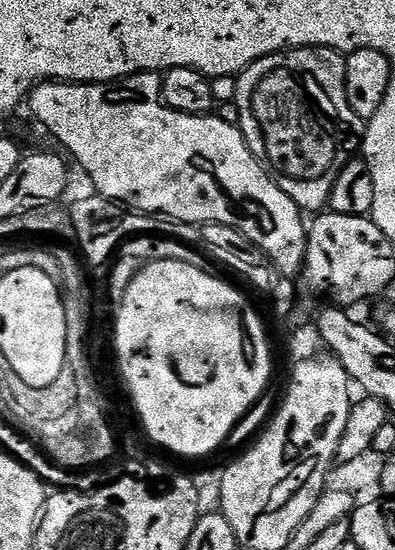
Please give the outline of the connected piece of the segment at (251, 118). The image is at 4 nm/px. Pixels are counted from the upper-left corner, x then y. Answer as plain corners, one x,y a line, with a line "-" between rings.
294,48
283,52
275,52
273,56
263,56
261,60
255,60
249,68
245,68
243,72
239,73
236,81
234,108
240,111
238,127
241,134
244,135
248,149
254,154
254,158
260,163
262,170
266,170
266,174
273,182
305,213
312,212
311,214
316,214
321,210
327,209
328,199
338,174
347,166
349,160
353,159
361,151
364,129
366,127
366,121
358,118
358,114
354,114
354,110
350,110
350,102
346,98
345,53
335,52
333,48

